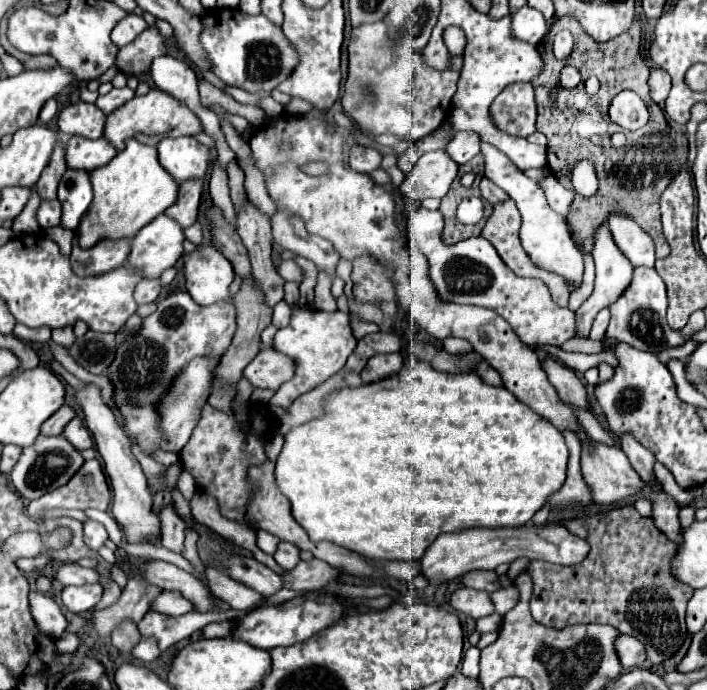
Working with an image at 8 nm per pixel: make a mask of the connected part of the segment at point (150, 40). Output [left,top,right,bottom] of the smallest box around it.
[117,26,165,76]

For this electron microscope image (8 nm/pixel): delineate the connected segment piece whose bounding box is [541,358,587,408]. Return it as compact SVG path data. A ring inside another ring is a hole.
M553 358L541 360L541 368L545 370L549 382L553 384L553 388L557 390L559 398L565 404L575 404L579 408L587 408L585 386L581 384L581 380L575 376L575 372L571 368L563 366L561 362L557 362Z

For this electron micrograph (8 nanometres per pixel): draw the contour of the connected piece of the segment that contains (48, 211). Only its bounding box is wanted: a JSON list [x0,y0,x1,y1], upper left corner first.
[37,200,61,228]

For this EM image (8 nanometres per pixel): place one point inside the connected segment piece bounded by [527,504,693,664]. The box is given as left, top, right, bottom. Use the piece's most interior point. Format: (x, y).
(626, 581)

